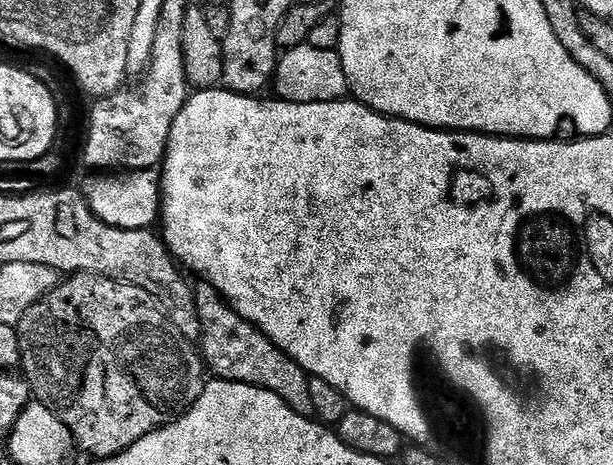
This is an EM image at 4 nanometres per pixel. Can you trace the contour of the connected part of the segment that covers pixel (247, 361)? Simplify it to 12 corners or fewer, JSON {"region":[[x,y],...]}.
{"region":[[207,283],[199,352],[221,381],[312,417],[309,374]]}

